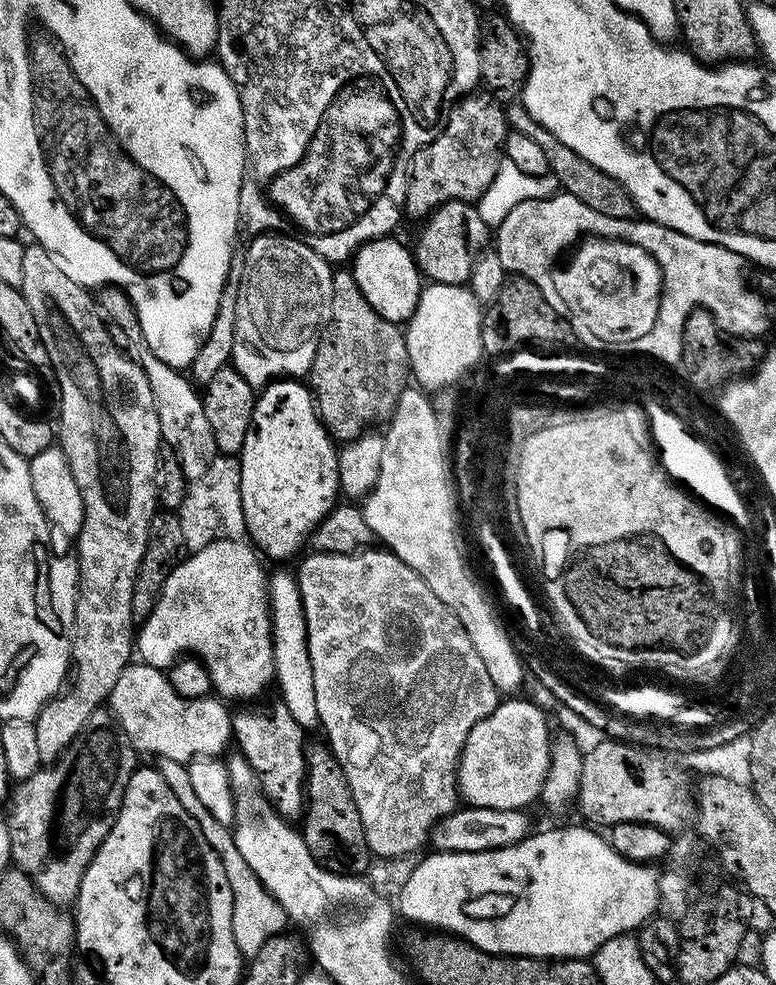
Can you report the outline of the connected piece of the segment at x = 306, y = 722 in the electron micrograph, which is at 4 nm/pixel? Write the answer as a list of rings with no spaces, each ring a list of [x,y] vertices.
[[[290,571],[276,572],[267,577],[268,582],[268,606],[272,613],[272,661],[274,662],[275,687],[280,687],[279,699],[290,710],[294,722],[298,722],[305,730],[320,728],[320,715],[318,706],[314,702],[314,670],[310,670],[310,654],[308,653],[308,635],[306,634],[306,618],[304,617],[304,607],[300,597],[300,587],[295,575]]]

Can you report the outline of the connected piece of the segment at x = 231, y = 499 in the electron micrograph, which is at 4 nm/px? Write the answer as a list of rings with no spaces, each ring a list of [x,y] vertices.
[[[218,454],[202,478],[191,481],[182,506],[176,510],[185,549],[191,553],[204,549],[217,539],[241,540],[247,533],[241,504],[241,468],[237,457]]]

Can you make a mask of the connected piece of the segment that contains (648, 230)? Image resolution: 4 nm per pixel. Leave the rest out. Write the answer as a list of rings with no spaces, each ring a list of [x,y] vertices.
[[[560,190],[547,198],[538,198],[514,206],[514,210],[510,210],[510,214],[506,214],[506,218],[502,218],[502,222],[495,225],[494,251],[498,254],[505,273],[532,280],[534,286],[542,290],[542,298],[551,300],[550,281],[546,274],[549,258],[567,251],[586,234],[601,233],[609,233],[612,237],[625,237],[628,241],[637,241],[653,252],[660,252],[660,248],[664,248],[664,244],[660,244],[660,236],[668,236],[668,244],[672,244],[672,240],[680,240],[680,234],[672,236],[672,230],[656,224],[653,220],[606,218],[606,214],[590,210],[586,202],[578,202],[578,198]]]

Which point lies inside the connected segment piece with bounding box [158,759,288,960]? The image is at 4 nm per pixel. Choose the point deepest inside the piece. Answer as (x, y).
(256, 916)

